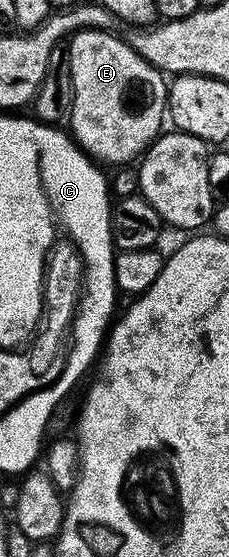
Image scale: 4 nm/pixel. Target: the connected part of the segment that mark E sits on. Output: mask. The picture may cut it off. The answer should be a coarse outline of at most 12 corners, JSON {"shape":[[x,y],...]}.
{"shape":[[128,40],[67,41],[82,154],[121,167],[157,140],[167,81]]}

